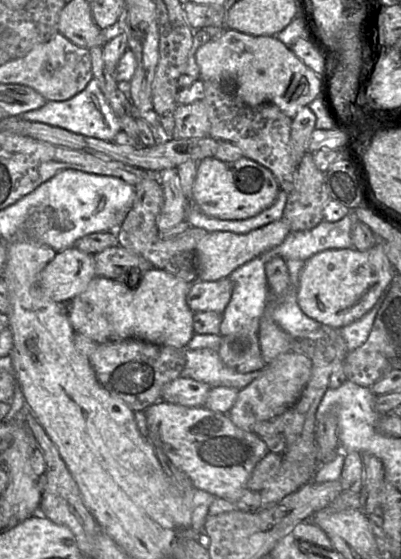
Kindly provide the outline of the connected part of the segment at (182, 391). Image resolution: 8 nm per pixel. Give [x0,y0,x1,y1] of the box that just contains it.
[161,377,211,407]

